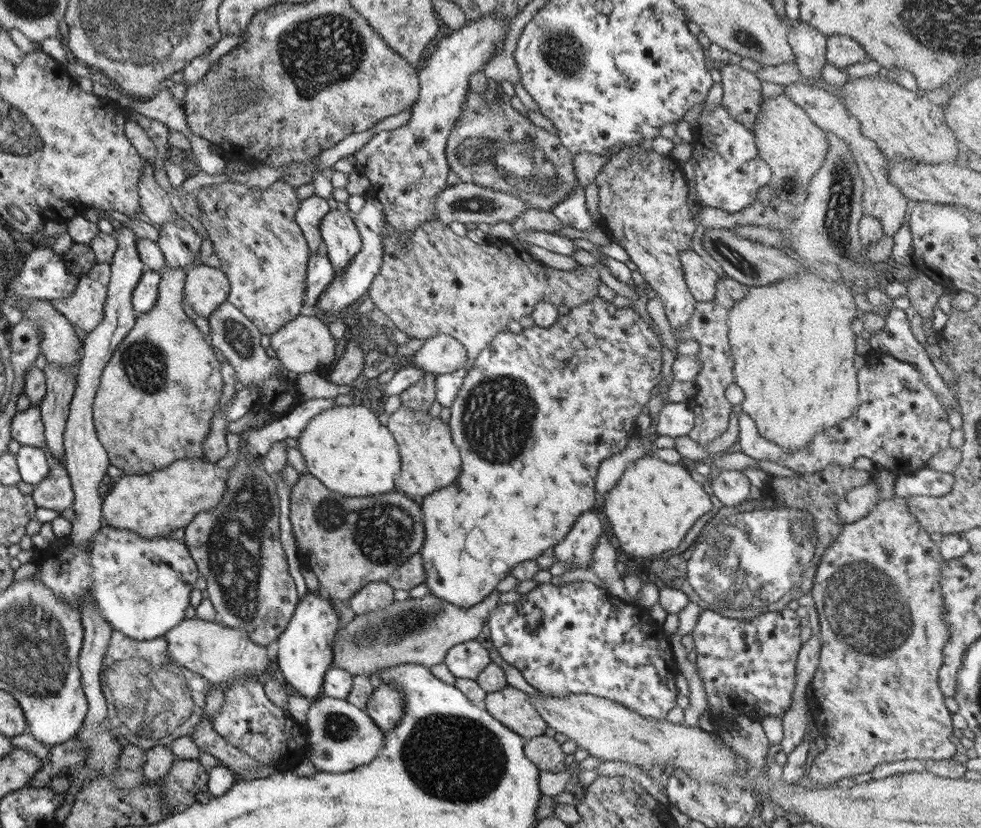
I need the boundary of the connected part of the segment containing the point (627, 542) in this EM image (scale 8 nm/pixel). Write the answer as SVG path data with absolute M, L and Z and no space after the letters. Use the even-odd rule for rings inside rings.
M649 455L624 466L620 476L619 482L598 503L603 503L602 517L611 524L616 549L629 558L648 558L677 548L693 522L712 508L701 484L693 482L689 470L681 463L666 464Z

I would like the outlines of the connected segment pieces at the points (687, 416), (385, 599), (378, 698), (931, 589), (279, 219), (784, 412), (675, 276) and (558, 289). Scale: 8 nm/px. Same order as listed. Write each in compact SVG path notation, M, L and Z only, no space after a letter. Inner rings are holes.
M665 402L655 424L657 436L685 436L694 425L693 411L684 402Z
M385 580L367 583L351 596L348 605L355 615L365 614L375 609L389 607L393 602L393 592Z
M385 683L375 684L364 712L375 723L377 729L386 733L402 717L402 692Z
M893 497L891 500L883 500L871 506L865 516L859 520L843 526L841 533L826 549L818 561L814 582L810 588L810 595L815 603L819 622L819 640L821 648L818 654L818 665L813 678L809 682L804 698L810 708L810 715L818 734L825 742L825 750L808 760L804 780L807 784L823 787L832 786L846 776L855 778L858 774L869 773L877 764L893 762L895 760L919 759L941 760L951 759L959 749L951 739L952 718L945 708L943 695L938 687L938 670L942 665L942 648L948 641L950 632L946 627L943 617L943 604L941 604L939 568L942 567L944 558L939 554L937 544L931 540L931 536L925 532L917 520L909 514L905 497Z
M235 181L201 187L193 191L199 209L198 220L211 241L219 269L229 283L226 300L241 311L260 334L273 334L286 322L301 314L306 287L308 246L302 230L294 219L300 205L294 186L275 181L265 189L248 188Z
M799 272L795 277L783 277L781 280L748 288L741 301L733 303L727 315L727 336L730 346L730 355L733 359L732 377L733 384L742 390L742 401L739 404L741 412L751 417L751 424L755 426L759 436L775 443L785 452L797 452L815 435L826 428L832 427L847 418L852 410L858 405L858 382L856 381L856 369L853 367L852 356L855 354L855 334L851 331L851 320L855 318L855 303L853 302L853 291L850 284L843 280L823 280L811 272Z
M639 144L632 147L623 147L617 153L608 156L605 164L603 164L601 170L597 173L597 176L595 176L594 182L597 185L598 211L599 214L601 214L599 222L601 224L602 232L605 233L611 241L613 241L614 245L618 245L620 248L623 248L628 260L637 267L637 272L641 274L644 282L646 282L646 284L648 284L648 286L653 289L657 293L657 296L659 296L662 300L664 314L671 326L671 330L680 331L681 329L684 329L684 326L688 323L689 317L693 312L696 300L692 297L692 294L689 292L689 289L685 284L684 272L681 268L678 256L681 251L686 251L690 248L691 238L693 238L693 232L695 232L696 222L692 219L689 208L685 203L685 200L687 200L687 181L684 177L681 165L669 154L662 155L661 153L651 150L649 145Z
M385 218L382 224L386 230L382 262L367 289L367 296L372 300L374 308L386 314L393 326L405 332L408 338L426 339L435 335L450 335L458 340L466 350L467 362L464 371L467 373L474 363L475 357L493 340L498 332L507 328L510 320L518 321L522 316L530 316L535 304L544 299L555 307L560 302L567 307L577 306L586 300L597 297L597 285L600 283L597 271L592 266L577 265L574 270L560 270L542 264L533 264L525 252L517 252L517 248L502 242L497 247L476 244L466 236L457 236L449 232L447 225L421 222L418 228L407 231L404 246L398 244L394 230ZM431 240L437 240L437 258Z

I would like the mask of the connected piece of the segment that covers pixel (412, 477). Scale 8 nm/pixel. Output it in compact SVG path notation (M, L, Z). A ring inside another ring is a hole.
M400 406L389 415L386 427L393 435L400 457L401 470L395 478L397 490L411 496L425 496L451 484L460 474L461 460L457 447L451 440L448 424L439 417L435 419L427 415L427 411L419 412Z

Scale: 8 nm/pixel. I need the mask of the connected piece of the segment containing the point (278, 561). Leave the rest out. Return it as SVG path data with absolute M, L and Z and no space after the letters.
M240 438L236 463L225 466L227 488L219 504L206 511L198 512L185 526L183 543L205 578L207 599L215 611L216 621L229 628L243 629L258 645L267 646L276 642L284 631L298 598L293 579L287 571L287 561L279 544L279 507L274 478L263 470L262 460L251 446Z

